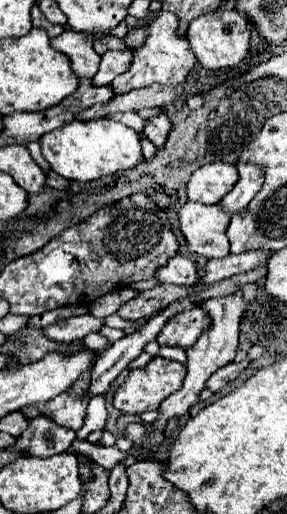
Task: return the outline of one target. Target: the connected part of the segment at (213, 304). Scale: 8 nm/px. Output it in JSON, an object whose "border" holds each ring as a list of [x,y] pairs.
{"border":[[[248,284],[242,286],[240,292],[236,292],[234,296],[226,296],[226,298],[212,298],[202,302],[202,308],[208,312],[212,324],[210,328],[198,338],[198,342],[188,348],[186,352],[186,366],[188,366],[188,374],[184,378],[184,384],[178,392],[170,394],[158,408],[158,418],[152,424],[156,432],[164,432],[166,424],[170,418],[174,416],[182,416],[184,412],[188,412],[188,408],[192,408],[198,400],[200,400],[200,392],[206,388],[206,380],[220,368],[224,368],[226,364],[234,362],[236,350],[238,350],[238,324],[240,324],[240,316],[244,314],[246,306],[256,298],[256,284]]]}

